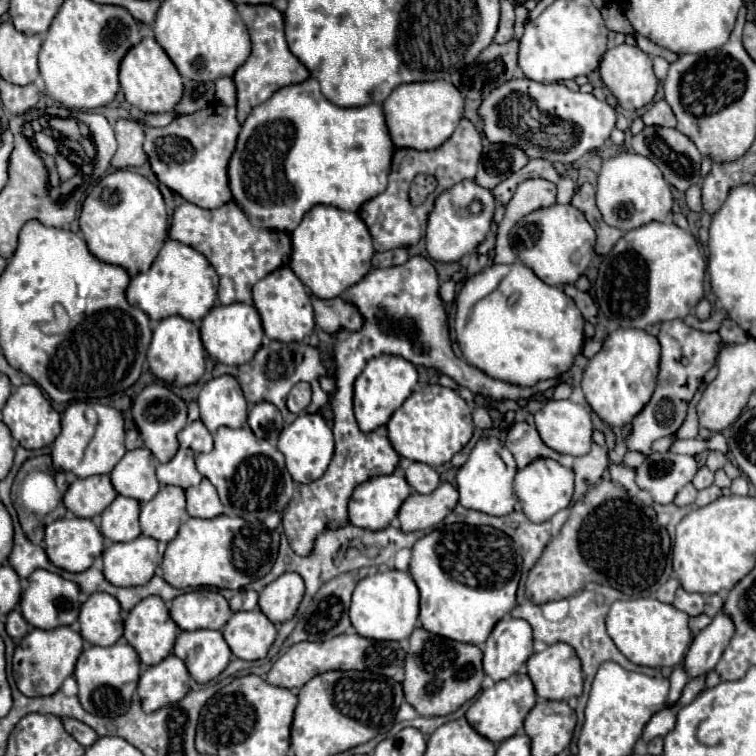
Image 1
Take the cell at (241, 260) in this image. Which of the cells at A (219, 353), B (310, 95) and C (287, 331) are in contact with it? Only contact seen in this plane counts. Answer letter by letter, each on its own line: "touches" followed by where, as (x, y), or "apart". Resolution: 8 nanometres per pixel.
A: touches (235, 302)
B: touches (254, 224)
C: touches (262, 278)

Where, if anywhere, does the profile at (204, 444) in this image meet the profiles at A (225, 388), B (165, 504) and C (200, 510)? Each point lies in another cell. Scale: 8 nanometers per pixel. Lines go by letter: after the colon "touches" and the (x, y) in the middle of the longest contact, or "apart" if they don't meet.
A: touches (205, 426)
B: apart
C: apart

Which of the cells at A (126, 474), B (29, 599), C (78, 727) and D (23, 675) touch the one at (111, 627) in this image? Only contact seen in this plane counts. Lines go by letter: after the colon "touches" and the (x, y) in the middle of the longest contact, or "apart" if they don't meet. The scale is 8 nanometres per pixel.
A: apart
B: touches (78, 614)
C: apart
D: touches (81, 636)

